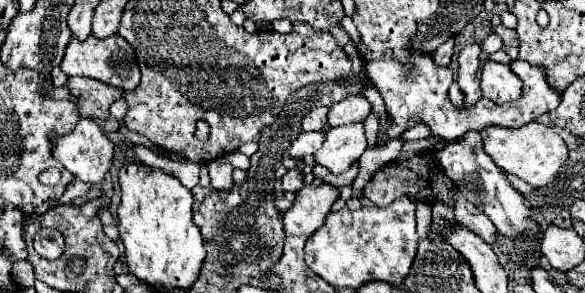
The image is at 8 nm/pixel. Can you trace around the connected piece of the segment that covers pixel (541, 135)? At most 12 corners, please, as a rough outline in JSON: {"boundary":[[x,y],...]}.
{"boundary":[[532,121],[480,131],[484,153],[532,187],[554,181],[564,139]]}

